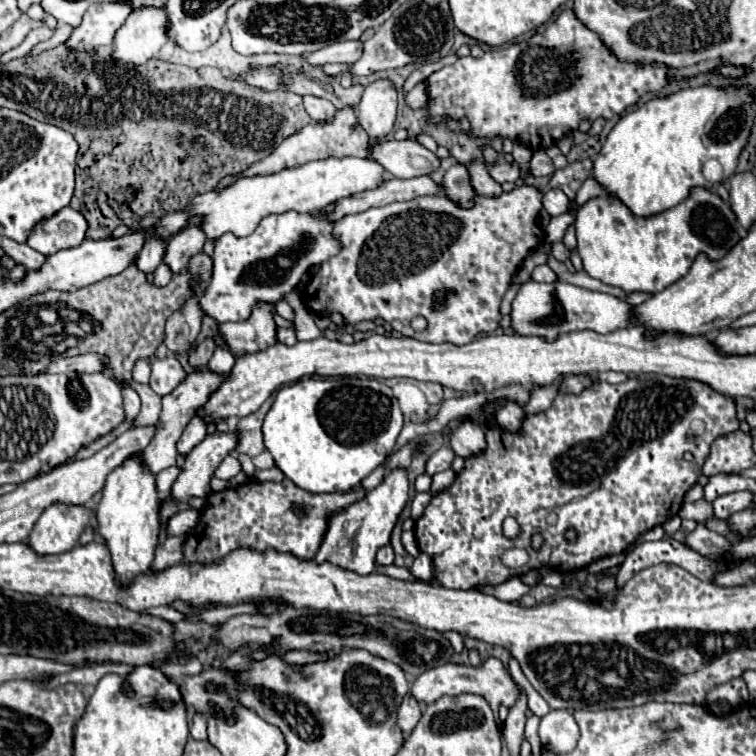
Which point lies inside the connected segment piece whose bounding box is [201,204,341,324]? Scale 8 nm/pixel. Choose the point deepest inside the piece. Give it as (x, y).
(262, 268)

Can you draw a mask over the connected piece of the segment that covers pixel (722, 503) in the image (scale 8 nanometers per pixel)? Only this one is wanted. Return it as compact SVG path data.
M733 492L733 494L723 494L715 498L713 502L713 512L717 518L729 518L731 514L749 508L753 502L751 492Z

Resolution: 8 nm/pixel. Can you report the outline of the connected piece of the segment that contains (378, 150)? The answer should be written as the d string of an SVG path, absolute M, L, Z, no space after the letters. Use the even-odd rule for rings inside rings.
M379 140L369 148L371 160L379 162L395 178L415 178L431 174L439 160L417 140Z

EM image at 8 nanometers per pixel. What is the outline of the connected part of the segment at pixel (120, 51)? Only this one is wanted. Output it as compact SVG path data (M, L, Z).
M139 6L117 32L113 42L113 58L123 62L141 64L157 56L161 46L167 42L169 16L165 6Z

